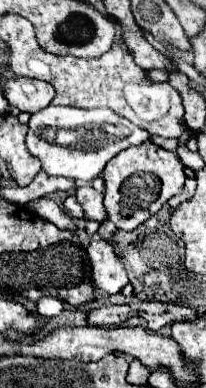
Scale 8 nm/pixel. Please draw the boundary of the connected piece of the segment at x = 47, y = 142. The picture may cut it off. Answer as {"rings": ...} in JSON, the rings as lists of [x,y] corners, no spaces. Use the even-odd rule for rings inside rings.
{"rings":[[[48,106],[30,116],[26,134],[26,146],[34,158],[42,162],[42,170],[50,176],[64,176],[78,182],[90,182],[102,174],[104,166],[118,152],[128,146],[140,146],[152,138],[148,130],[132,124],[126,118],[116,116],[108,108],[68,108],[68,106]]]}

